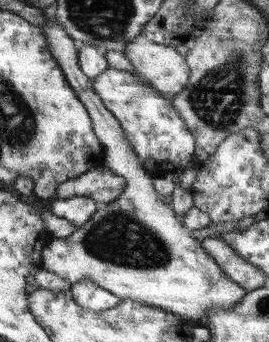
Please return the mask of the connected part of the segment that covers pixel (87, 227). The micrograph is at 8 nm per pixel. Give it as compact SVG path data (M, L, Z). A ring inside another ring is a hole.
M48 16L43 28L52 55L58 60L58 65L64 71L68 84L91 114L95 134L103 144L104 165L113 173L123 176L127 180L127 187L120 198L110 204L101 204L97 214L80 229L76 228L65 239L51 238L48 240L48 246L41 252L43 268L65 278L72 285L85 278L91 278L100 288L109 290L122 299L162 308L192 324L204 323L210 309L216 307L229 309L236 306L247 295L248 290L225 275L220 265L206 252L203 244L191 236L191 231L184 224L184 216L176 214L170 205L164 203L164 196L160 195L155 187L156 176L144 168L121 123L96 94L92 86L93 82L80 67L79 42L68 34L57 16L54 18Z

